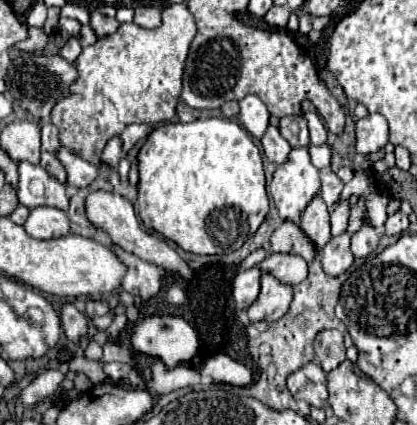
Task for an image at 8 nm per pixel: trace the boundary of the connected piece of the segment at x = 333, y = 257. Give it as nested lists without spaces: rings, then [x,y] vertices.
[[[344,232],[332,238],[328,246],[322,250],[320,262],[328,276],[342,276],[354,262],[354,256],[350,252],[350,236]]]

